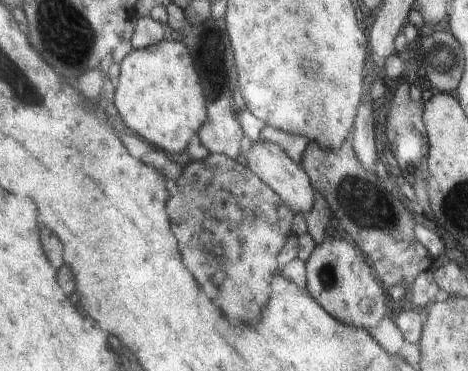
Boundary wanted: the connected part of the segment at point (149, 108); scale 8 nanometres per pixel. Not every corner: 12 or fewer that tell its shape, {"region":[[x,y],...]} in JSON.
{"region":[[167,40],[123,62],[117,106],[171,154],[200,136],[209,100],[195,58]]}

